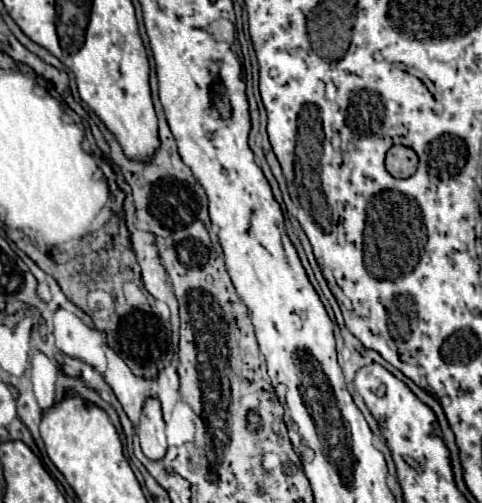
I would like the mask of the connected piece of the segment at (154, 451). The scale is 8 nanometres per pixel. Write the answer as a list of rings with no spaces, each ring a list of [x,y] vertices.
[[[147,398],[141,412],[141,422],[137,426],[137,436],[141,440],[141,450],[147,458],[159,460],[167,452],[165,422],[161,414],[161,402],[157,398]]]

